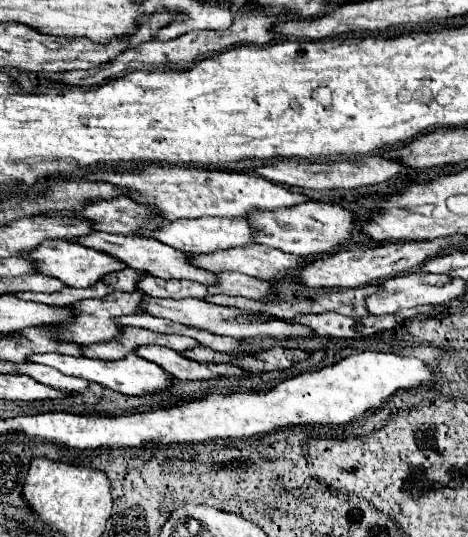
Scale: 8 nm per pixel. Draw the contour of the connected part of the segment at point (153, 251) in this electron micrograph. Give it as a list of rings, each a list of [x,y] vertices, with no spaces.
[[[90,232],[86,236],[74,238],[72,242],[78,242],[82,246],[86,246],[86,248],[94,248],[98,252],[104,252],[104,254],[124,262],[128,268],[148,272],[148,274],[152,274],[156,278],[162,278],[162,280],[170,280],[170,278],[182,280],[184,278],[184,280],[194,280],[194,282],[202,282],[202,284],[214,284],[216,282],[216,276],[212,272],[200,270],[196,266],[190,266],[188,256],[184,252],[168,248],[162,242],[156,242],[154,238],[146,238],[146,236],[118,236],[118,234],[108,234],[108,232]]]

